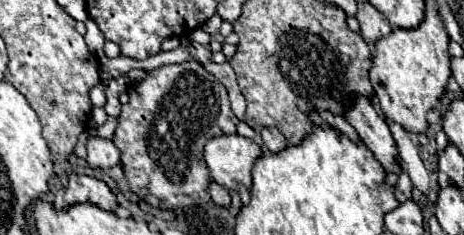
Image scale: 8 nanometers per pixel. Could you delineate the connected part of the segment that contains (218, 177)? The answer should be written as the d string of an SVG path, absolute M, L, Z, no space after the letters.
M238 133L210 137L204 145L210 177L226 189L238 189L238 185L250 187L250 171L260 155L260 147Z

